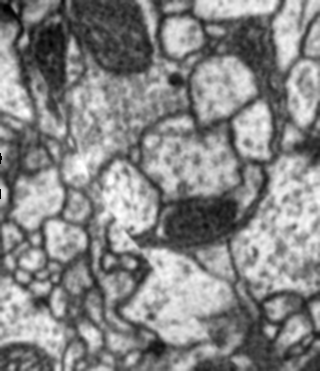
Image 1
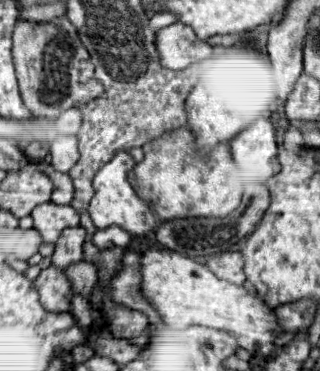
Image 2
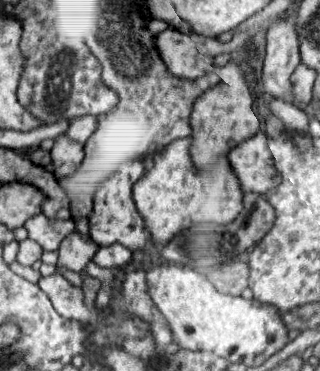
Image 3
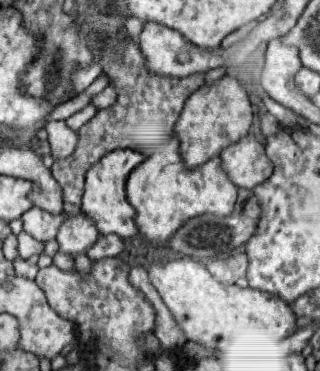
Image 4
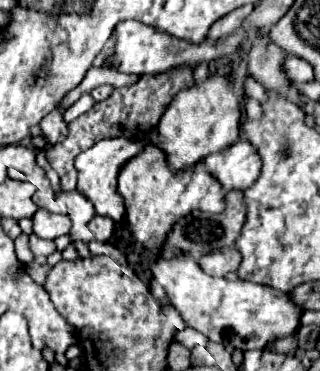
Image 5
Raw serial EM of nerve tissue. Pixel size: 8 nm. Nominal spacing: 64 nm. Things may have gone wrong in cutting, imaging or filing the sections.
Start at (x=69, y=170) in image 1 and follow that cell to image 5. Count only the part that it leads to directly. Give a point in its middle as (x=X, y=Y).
(x=56, y=131)

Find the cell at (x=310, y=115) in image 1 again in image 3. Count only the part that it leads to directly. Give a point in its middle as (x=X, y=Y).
(x=302, y=80)

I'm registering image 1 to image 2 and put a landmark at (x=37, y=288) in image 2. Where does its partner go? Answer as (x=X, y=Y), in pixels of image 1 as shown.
(x=49, y=299)

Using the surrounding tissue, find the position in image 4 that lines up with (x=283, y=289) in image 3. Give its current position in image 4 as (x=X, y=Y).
(x=280, y=281)

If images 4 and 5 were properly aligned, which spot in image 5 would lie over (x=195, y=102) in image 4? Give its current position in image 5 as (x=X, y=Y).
(x=186, y=97)

